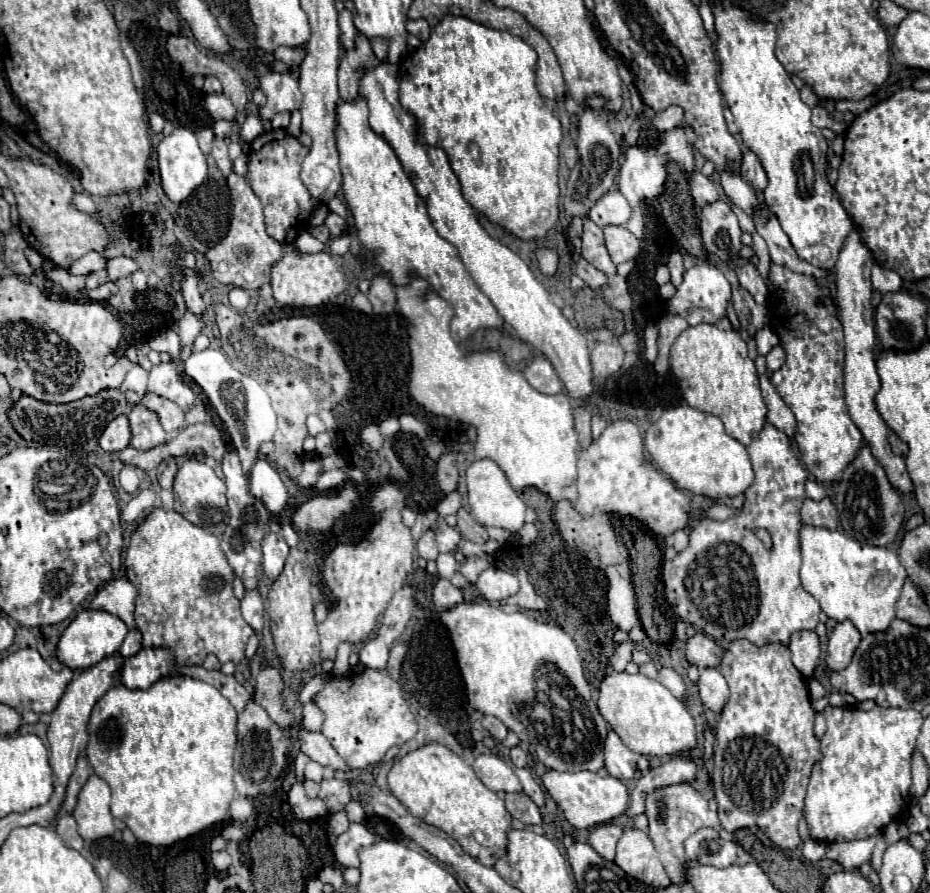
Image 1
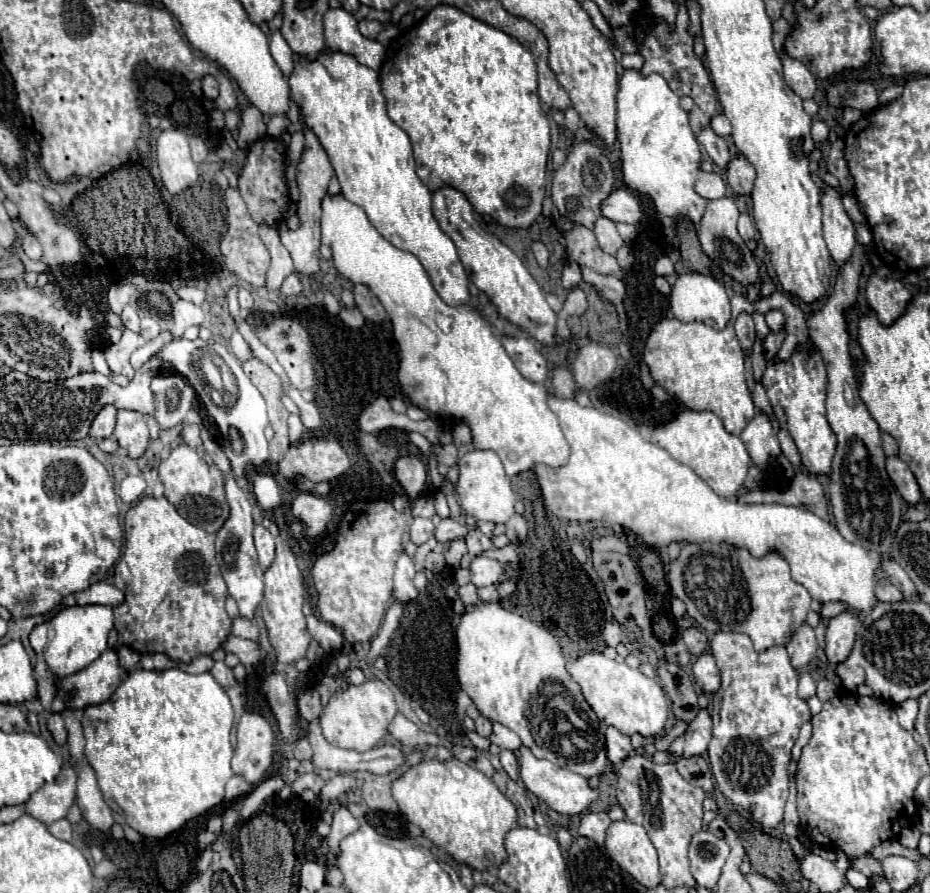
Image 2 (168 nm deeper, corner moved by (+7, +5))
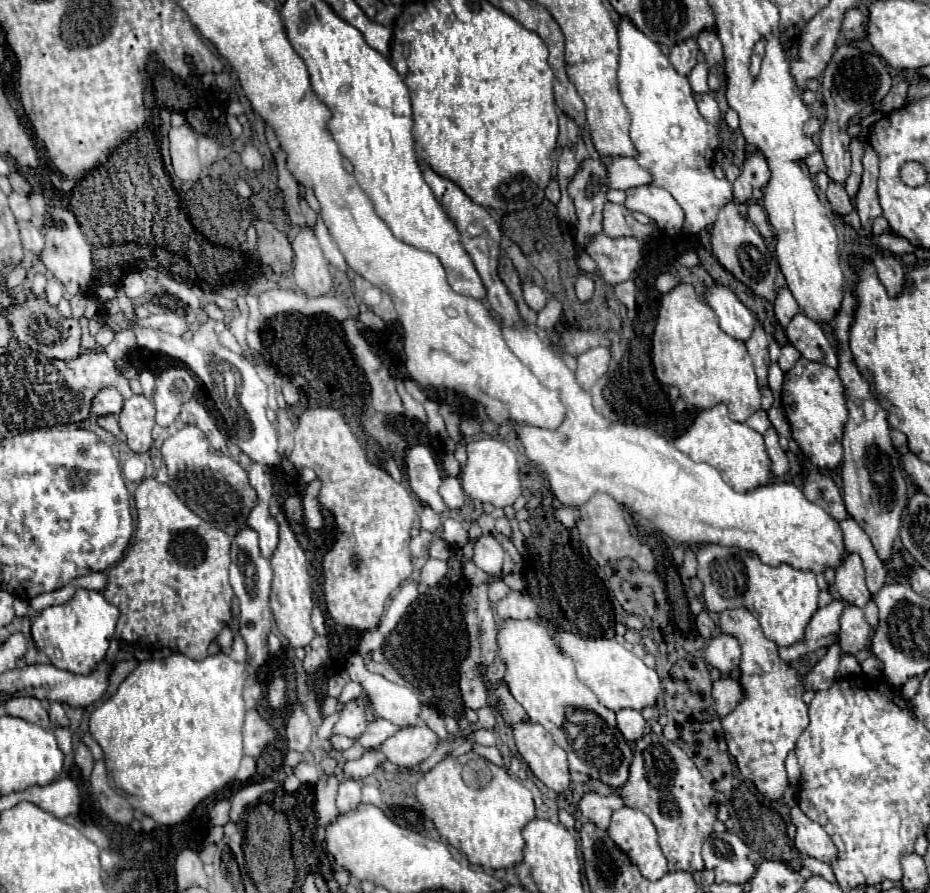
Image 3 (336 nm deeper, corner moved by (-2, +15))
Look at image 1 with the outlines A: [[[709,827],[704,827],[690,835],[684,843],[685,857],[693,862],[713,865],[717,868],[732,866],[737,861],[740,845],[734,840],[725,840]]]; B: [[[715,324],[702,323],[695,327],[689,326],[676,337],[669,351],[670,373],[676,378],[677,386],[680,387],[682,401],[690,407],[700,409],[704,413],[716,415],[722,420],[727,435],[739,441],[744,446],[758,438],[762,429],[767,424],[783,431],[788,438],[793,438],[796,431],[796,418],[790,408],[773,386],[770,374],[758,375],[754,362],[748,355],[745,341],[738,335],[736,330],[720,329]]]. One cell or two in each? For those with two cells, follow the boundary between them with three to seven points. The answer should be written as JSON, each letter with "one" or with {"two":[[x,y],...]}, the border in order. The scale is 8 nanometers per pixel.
{"A":"one","B":{"two":[[759,375],[758,384],[761,397],[767,406],[767,423]]}}

